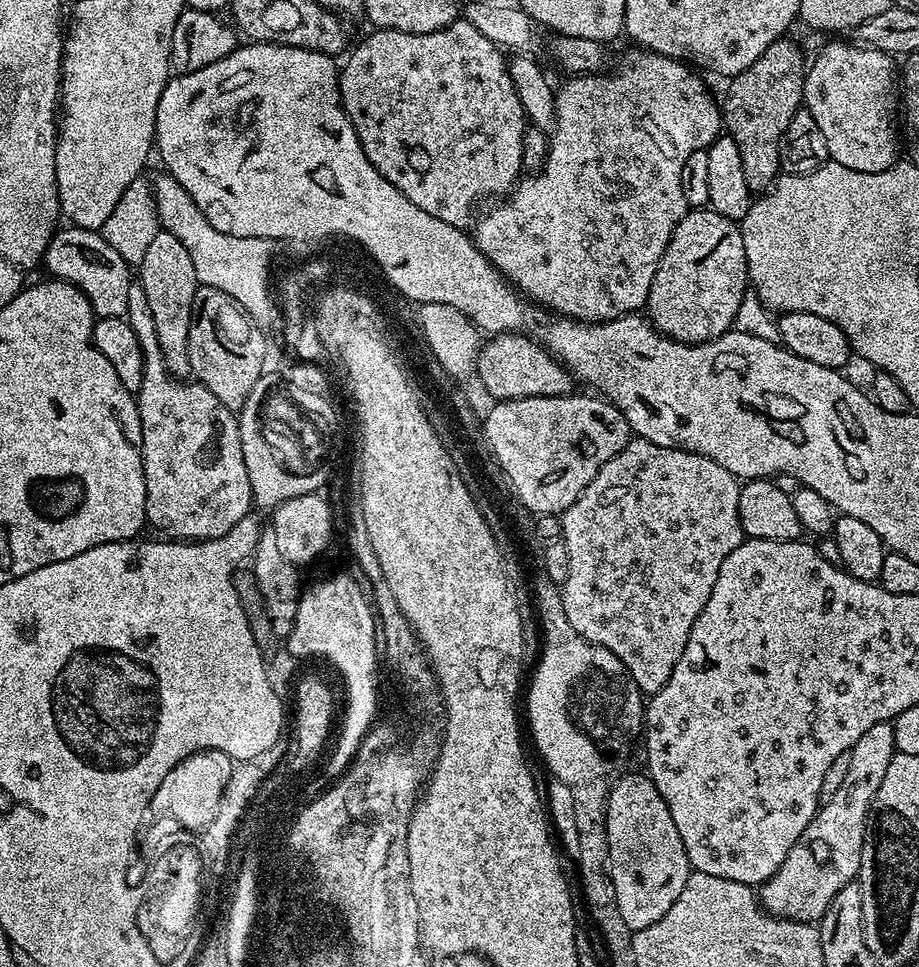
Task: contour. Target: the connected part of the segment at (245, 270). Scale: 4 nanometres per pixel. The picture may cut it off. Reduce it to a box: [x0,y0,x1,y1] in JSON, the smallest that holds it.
[154,174,278,329]

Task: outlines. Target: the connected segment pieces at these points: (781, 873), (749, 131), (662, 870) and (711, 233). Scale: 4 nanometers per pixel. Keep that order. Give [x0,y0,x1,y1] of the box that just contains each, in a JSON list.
[[758,723,896,924],[722,38,806,194],[608,774,690,933],[646,210,750,344]]

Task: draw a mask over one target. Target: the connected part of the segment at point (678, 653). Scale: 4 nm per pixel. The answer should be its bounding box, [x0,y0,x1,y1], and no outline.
[560,438,746,694]

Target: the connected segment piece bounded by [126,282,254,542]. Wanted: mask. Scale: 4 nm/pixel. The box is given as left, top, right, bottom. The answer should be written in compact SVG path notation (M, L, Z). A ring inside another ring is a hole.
M133 282L130 286L130 295L126 302L126 318L130 322L130 330L134 330L135 337L138 338L138 346L142 348L144 355L144 373L142 374L142 386L140 391L135 393L136 409L140 415L140 425L142 426L142 462L144 463L144 477L146 478L146 520L149 525L153 524L157 528L157 533L168 538L175 538L185 542L195 542L198 540L213 540L222 538L227 532L234 532L239 524L244 523L244 517L249 515L254 508L254 497L250 486L250 474L246 474L246 462L242 458L242 438L240 437L239 419L206 386L195 382L181 382L173 378L166 370L166 362L162 358L162 350L158 346L158 336L154 334L154 318L150 318L150 306L146 302L146 290L138 282ZM212 443L217 444L217 448L208 448Z

